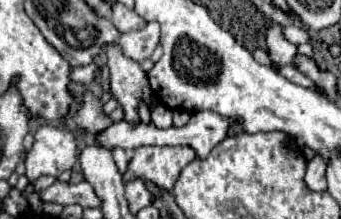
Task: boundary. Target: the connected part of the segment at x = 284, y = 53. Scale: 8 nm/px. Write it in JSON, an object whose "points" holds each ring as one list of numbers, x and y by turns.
{"points":[[271,22,265,30,265,38,267,38,267,48,269,48,269,56,273,62,277,62,279,66,295,66,295,56,297,46,291,44,285,36,283,36,283,26,277,22]]}

